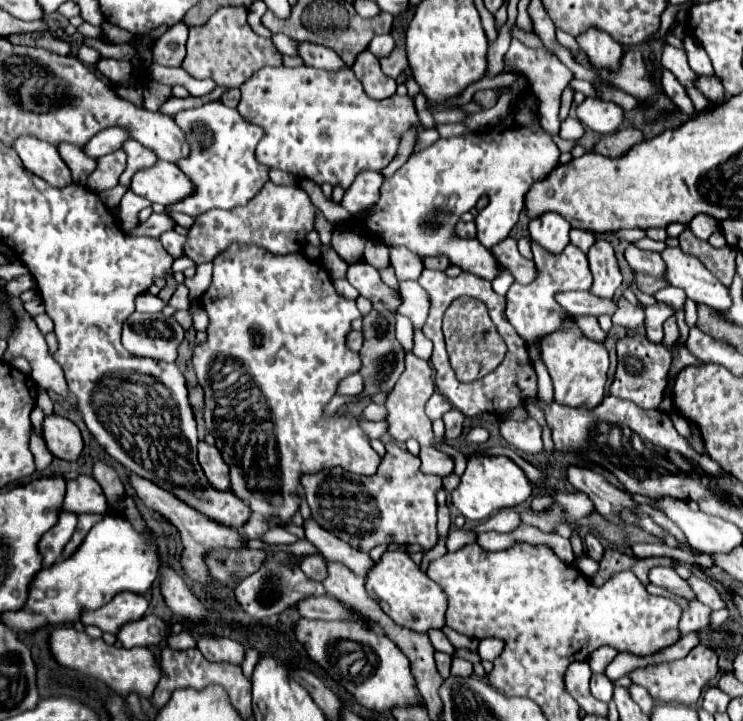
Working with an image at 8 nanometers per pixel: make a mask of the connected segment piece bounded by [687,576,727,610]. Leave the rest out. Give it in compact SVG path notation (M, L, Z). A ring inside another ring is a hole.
M691 576L687 582L689 582L689 586L693 588L693 592L697 594L697 600L699 600L699 602L707 604L707 606L713 608L713 610L721 610L721 608L727 606L725 600L723 600L723 596L721 596L721 592L719 592L713 584L709 584L707 580L701 580L701 578L697 578L697 576Z

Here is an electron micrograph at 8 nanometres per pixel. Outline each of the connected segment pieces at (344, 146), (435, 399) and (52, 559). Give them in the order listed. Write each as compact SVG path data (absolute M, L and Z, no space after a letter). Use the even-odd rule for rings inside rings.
M265 66L241 84L241 116L265 130L265 138L257 146L257 160L269 168L285 170L297 178L309 178L315 184L331 184L347 190L357 174L373 170L381 172L399 152L401 138L407 130L421 130L413 100L405 94L393 94L385 100L373 100L365 94L361 82L351 68L319 70L313 66Z
M435 392L429 400L427 400L427 406L425 406L425 412L431 420L435 418L441 418L447 410L451 410L451 404L445 400L445 396L441 396L441 392Z
M61 512L57 524L49 532L43 534L43 538L39 540L39 552L41 552L45 568L59 560L59 554L63 546L69 542L75 526L77 526L77 514Z

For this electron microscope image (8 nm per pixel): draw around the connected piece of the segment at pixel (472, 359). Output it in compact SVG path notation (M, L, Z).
M457 298L453 304L447 308L443 316L443 334L445 340L455 340L463 342L463 382L473 382L483 378L487 372L499 366L499 362L505 356L505 342L499 338L497 328L493 326L485 304L477 298Z

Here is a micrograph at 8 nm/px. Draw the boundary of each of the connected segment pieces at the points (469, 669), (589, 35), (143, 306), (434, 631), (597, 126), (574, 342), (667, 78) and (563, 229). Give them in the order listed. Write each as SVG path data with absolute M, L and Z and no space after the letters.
M453 658L453 664L451 664L451 674L455 676L471 676L473 674L473 664L469 664L467 660L461 660L461 658Z
M587 28L583 32L583 36L575 38L577 44L587 52L589 60L597 66L597 68L609 68L615 70L619 66L621 60L621 52L623 46L617 44L609 34L597 30L597 28Z
M139 296L135 304L137 304L137 312L149 312L149 314L157 314L167 306L167 302L161 300L159 296Z
M431 628L429 632L429 640L431 640L431 644L435 646L435 650L441 650L441 652L447 652L449 656L453 654L453 644L449 644L449 640L447 640L447 636L439 630L439 628Z
M585 98L583 104L577 106L577 118L583 126L591 128L599 134L613 134L621 128L625 120L625 112L617 108L613 102L605 102L599 98Z
M569 328L561 332L553 332L551 336L543 338L543 364L553 380L555 388L555 402L561 406L581 406L581 408L595 408L603 400L605 380L609 370L609 354L603 344L591 342L579 328Z
M660 69L660 81L665 93L677 104L677 106L686 114L692 114L695 111L693 103L689 96L686 94L684 88L667 69Z
M555 212L543 214L541 218L529 222L531 240L551 254L563 252L563 248L569 244L569 230L571 224Z

